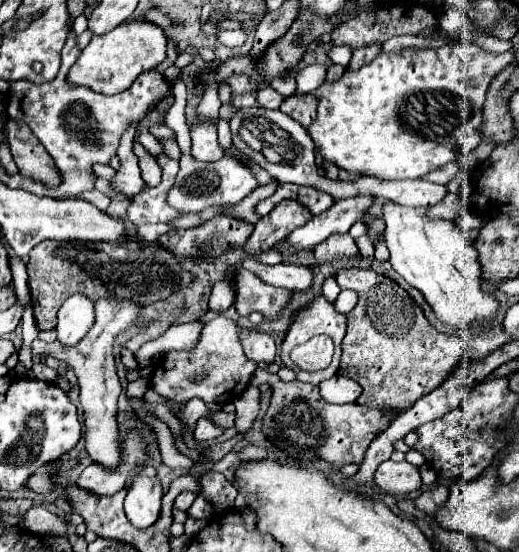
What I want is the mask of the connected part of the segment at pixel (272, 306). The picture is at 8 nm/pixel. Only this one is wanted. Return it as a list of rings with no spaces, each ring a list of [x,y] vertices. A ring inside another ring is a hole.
[[[238,265],[238,277],[234,277],[234,291],[236,291],[234,305],[242,317],[248,315],[250,311],[260,311],[264,319],[274,319],[290,299],[288,289],[272,287],[240,265]]]

